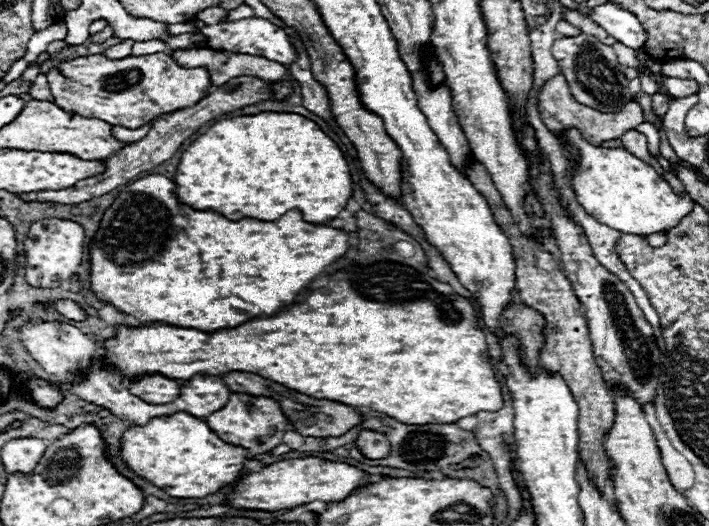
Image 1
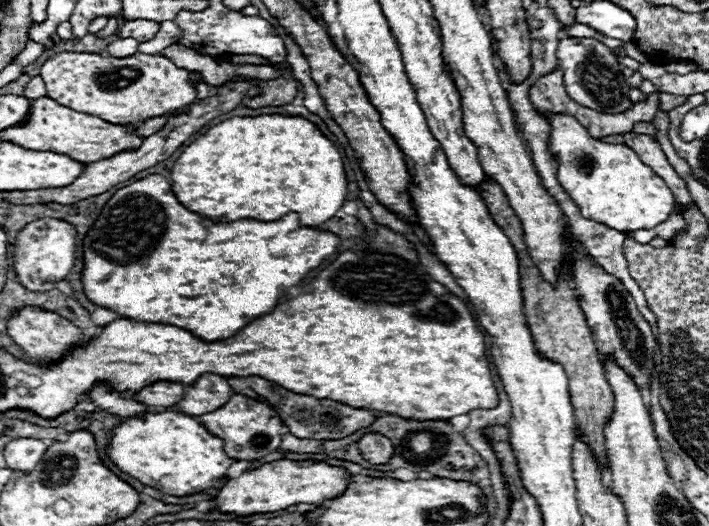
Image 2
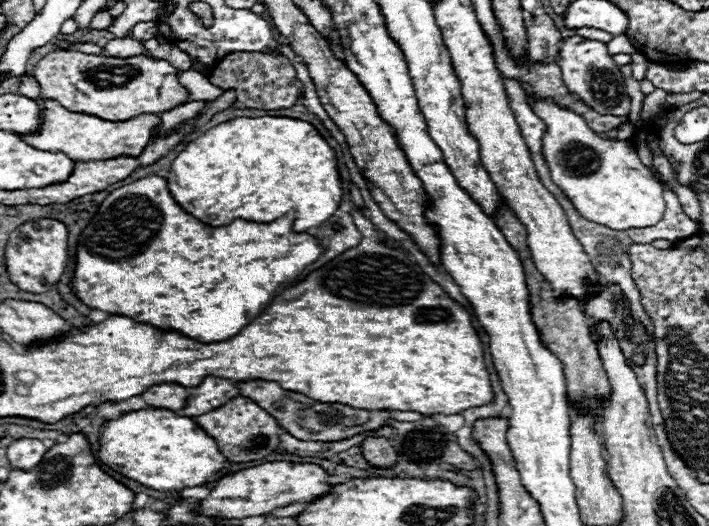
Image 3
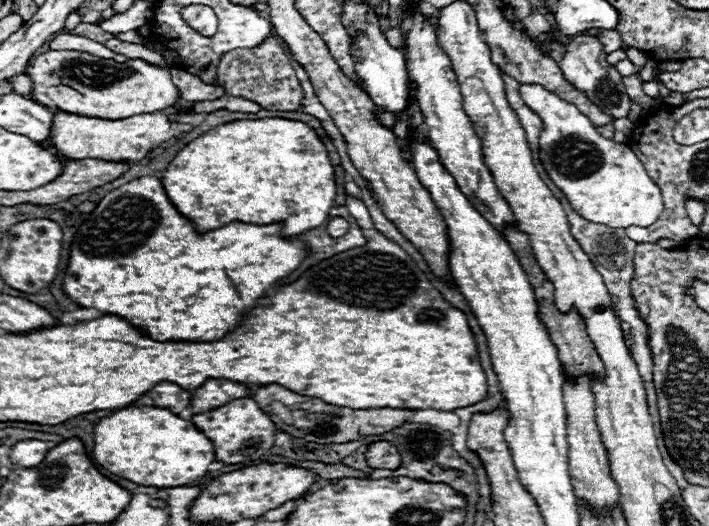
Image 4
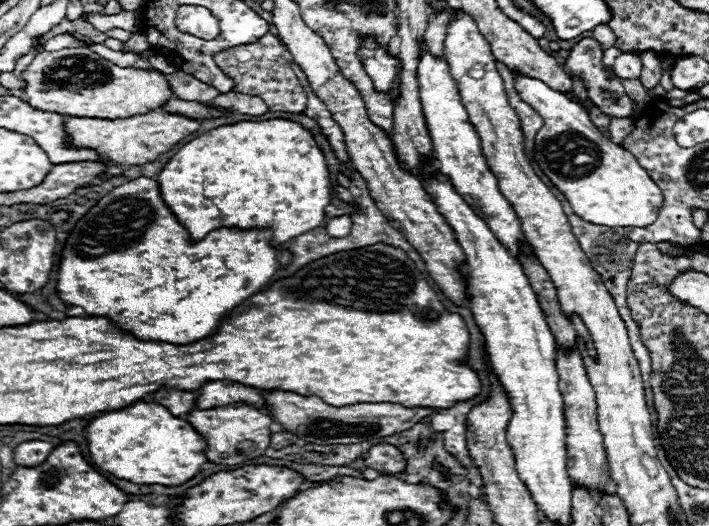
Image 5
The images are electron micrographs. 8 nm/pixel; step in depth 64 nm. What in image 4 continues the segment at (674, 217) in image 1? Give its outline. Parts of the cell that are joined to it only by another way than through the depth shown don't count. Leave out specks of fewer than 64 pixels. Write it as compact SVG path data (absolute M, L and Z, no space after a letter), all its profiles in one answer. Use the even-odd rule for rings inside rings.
M522 84L519 90L524 102L548 124L540 134L540 160L548 176L582 218L610 228L646 228L660 218L664 208L660 188L646 174L632 148L602 138L576 106L560 100L542 86Z

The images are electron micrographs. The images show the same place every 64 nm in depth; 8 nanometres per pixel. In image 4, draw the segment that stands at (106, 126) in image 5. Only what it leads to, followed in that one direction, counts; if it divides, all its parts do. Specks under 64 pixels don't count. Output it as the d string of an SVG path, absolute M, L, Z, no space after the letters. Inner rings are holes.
M52 110L52 132L50 138L44 142L38 142L40 148L54 146L58 152L72 160L84 160L84 158L96 158L96 160L108 160L108 162L140 162L150 152L166 146L172 138L178 138L192 130L190 124L182 122L168 122L168 116L164 112L154 114L140 114L124 120L100 120L90 116L76 116L66 114L64 110Z

